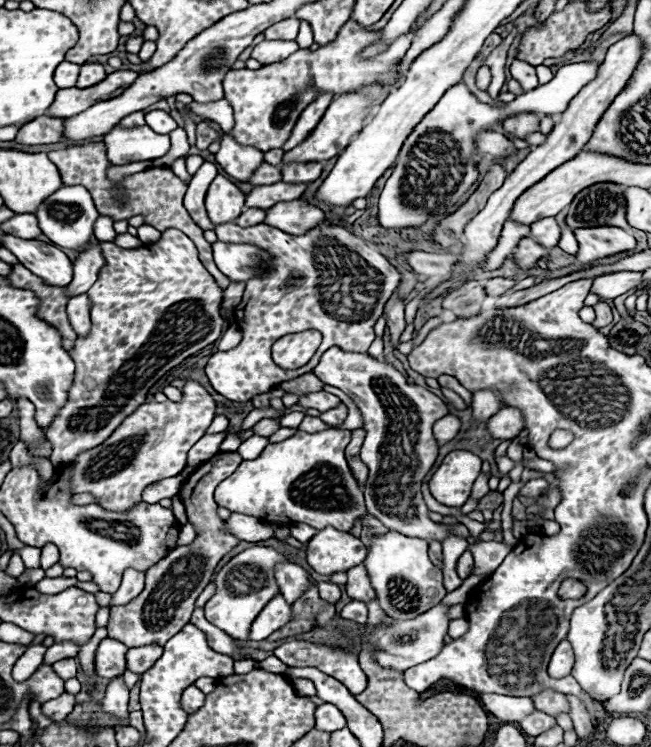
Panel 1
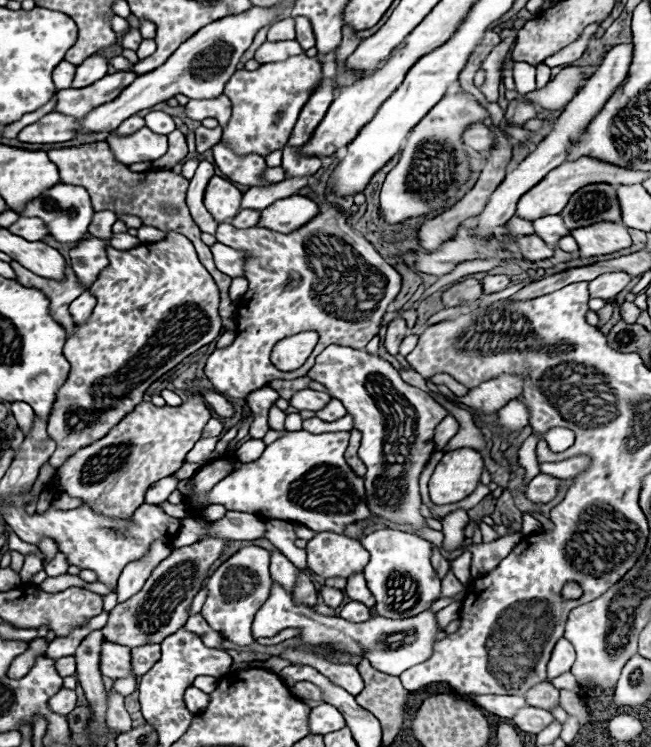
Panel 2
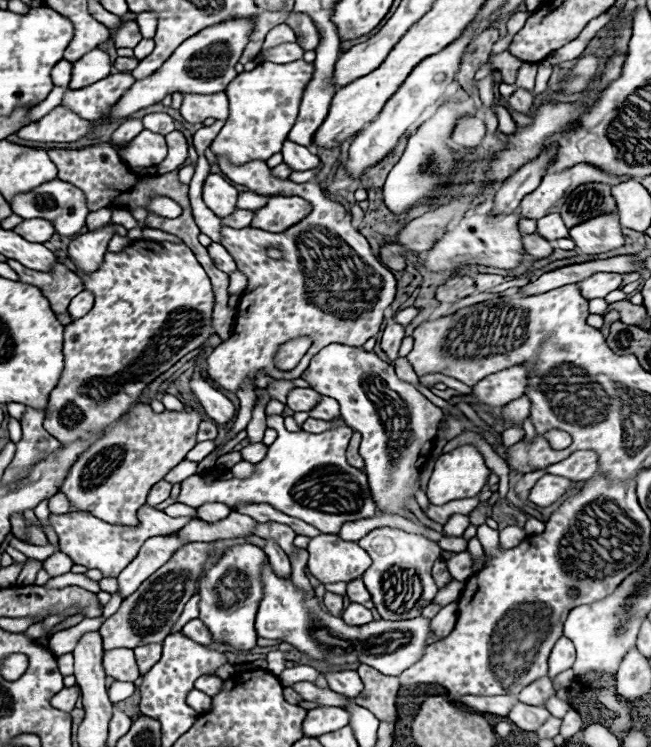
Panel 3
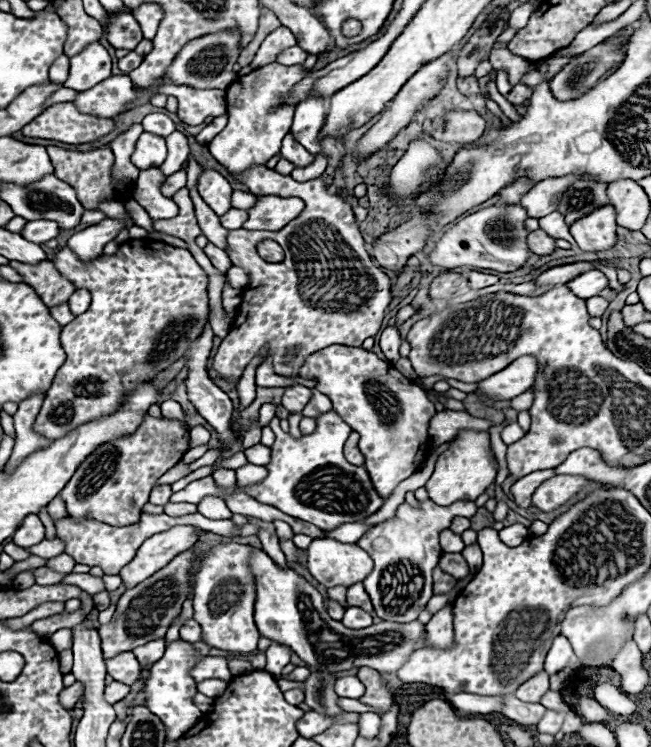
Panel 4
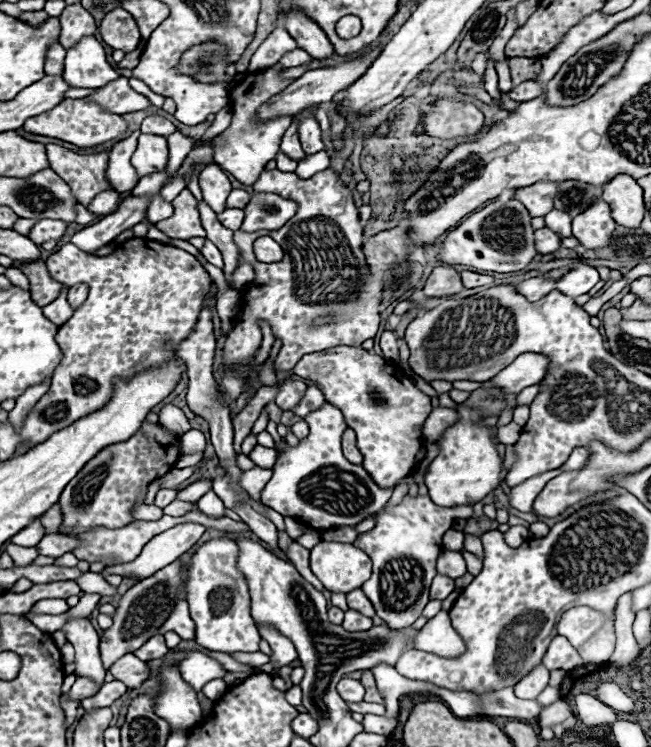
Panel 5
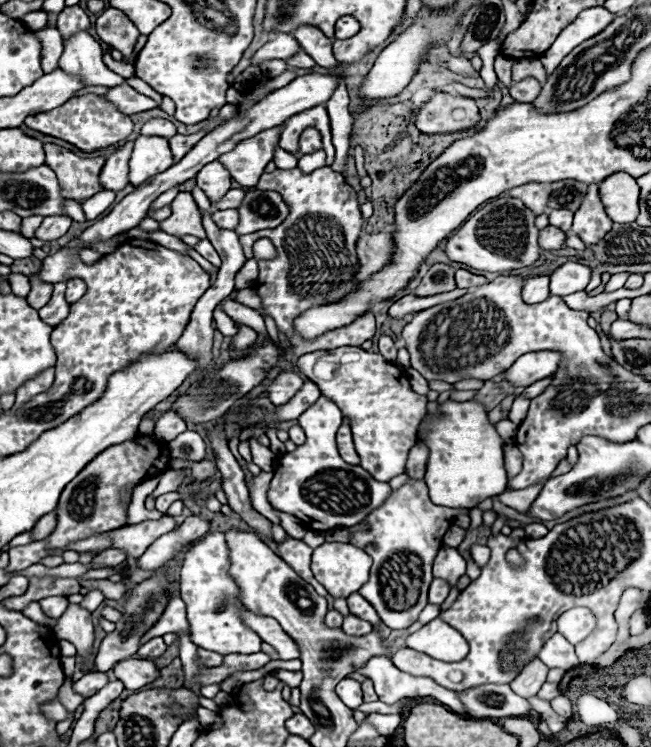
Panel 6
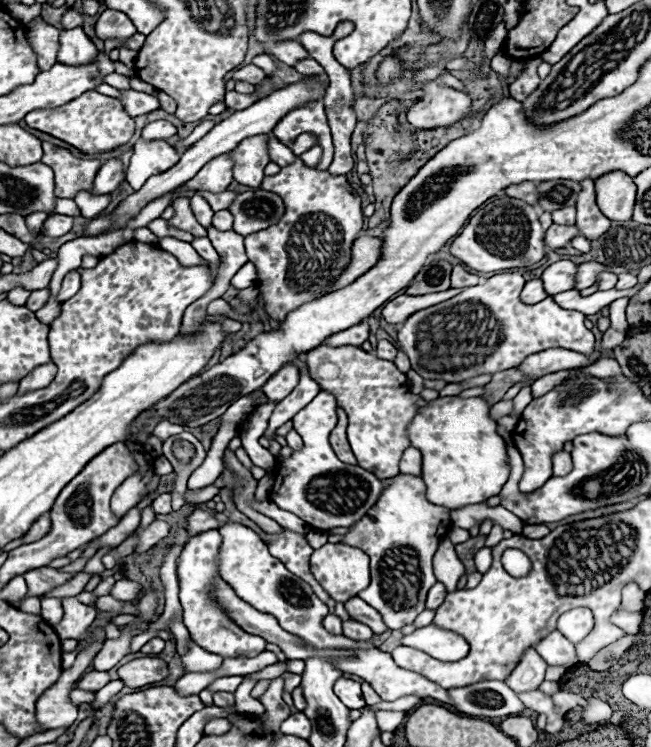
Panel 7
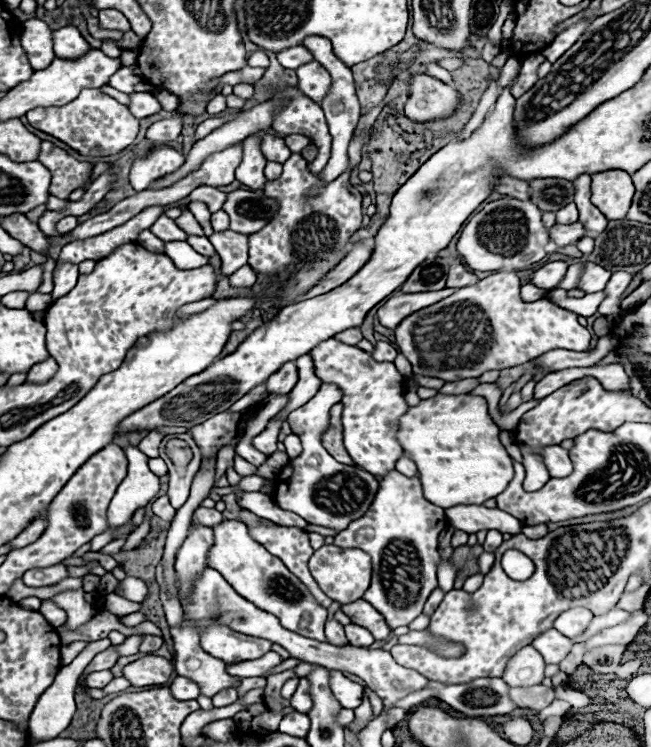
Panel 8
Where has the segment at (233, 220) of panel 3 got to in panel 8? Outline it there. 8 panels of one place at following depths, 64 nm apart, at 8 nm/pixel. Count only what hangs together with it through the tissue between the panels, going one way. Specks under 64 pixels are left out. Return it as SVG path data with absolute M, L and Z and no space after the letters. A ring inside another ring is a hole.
M218 210L218 212L214 212L212 214L212 228L214 228L214 232L222 232L222 230L228 230L228 214L224 212L224 210Z

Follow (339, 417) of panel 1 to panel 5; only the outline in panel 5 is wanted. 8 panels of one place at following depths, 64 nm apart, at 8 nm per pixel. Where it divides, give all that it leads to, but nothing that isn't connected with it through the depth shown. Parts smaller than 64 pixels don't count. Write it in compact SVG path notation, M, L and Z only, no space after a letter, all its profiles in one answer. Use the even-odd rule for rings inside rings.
M308 386L308 388L306 388L306 392L304 392L304 396L300 398L298 406L290 408L290 412L292 412L294 416L300 416L300 418L304 418L304 416L306 416L310 410L316 410L316 408L320 408L324 402L326 402L326 400L324 400L322 392L320 392L316 386Z

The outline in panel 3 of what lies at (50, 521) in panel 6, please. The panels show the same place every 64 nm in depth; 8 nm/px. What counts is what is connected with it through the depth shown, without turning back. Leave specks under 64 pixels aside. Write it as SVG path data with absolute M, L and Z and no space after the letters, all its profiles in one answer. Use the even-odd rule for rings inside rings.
M62 492L54 494L48 500L48 506L50 506L50 512L52 514L66 514L66 512L70 512L70 502L68 502L68 498Z

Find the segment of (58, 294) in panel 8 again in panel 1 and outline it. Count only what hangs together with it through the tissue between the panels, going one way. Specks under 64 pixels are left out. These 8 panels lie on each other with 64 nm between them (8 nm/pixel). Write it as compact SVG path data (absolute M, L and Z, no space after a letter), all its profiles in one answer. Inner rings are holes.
M88 294L70 298L66 312L68 312L68 318L70 318L74 330L78 332L78 336L86 336L90 330L90 298L88 298Z

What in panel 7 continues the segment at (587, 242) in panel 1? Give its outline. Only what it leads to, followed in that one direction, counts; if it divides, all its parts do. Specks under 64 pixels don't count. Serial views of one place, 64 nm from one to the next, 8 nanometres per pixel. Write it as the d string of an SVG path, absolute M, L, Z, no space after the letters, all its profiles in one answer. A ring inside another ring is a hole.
M582 180L580 186L582 186L582 190L580 190L578 202L576 202L576 208L578 208L576 226L580 228L582 236L586 236L588 240L594 240L594 238L600 238L610 228L610 220L596 206L594 182Z

